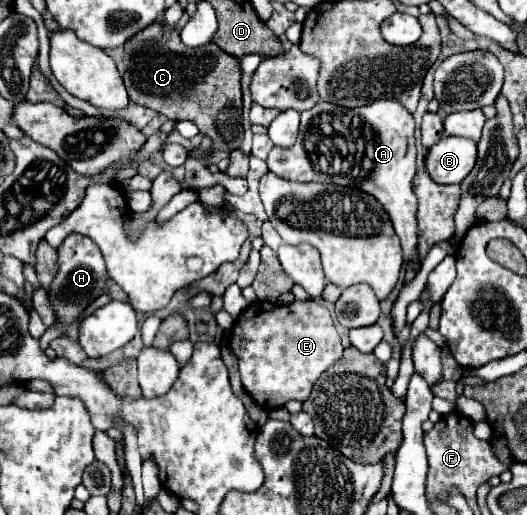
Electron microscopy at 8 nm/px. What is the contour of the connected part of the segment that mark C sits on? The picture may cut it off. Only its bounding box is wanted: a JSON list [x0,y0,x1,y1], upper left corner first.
[124,21,242,151]

